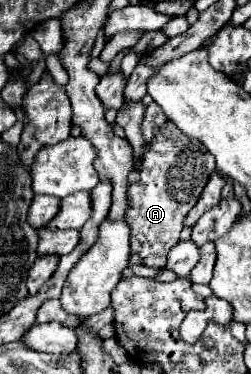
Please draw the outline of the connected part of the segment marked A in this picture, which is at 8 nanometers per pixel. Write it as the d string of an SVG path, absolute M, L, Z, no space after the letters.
M173 121L153 131L153 139L147 143L139 167L139 181L129 185L129 209L125 213L125 221L131 227L131 253L139 255L143 265L153 269L165 267L167 253L179 241L185 215L195 207L213 171L213 155L209 155L205 145L197 143L197 139L189 139L177 131Z

